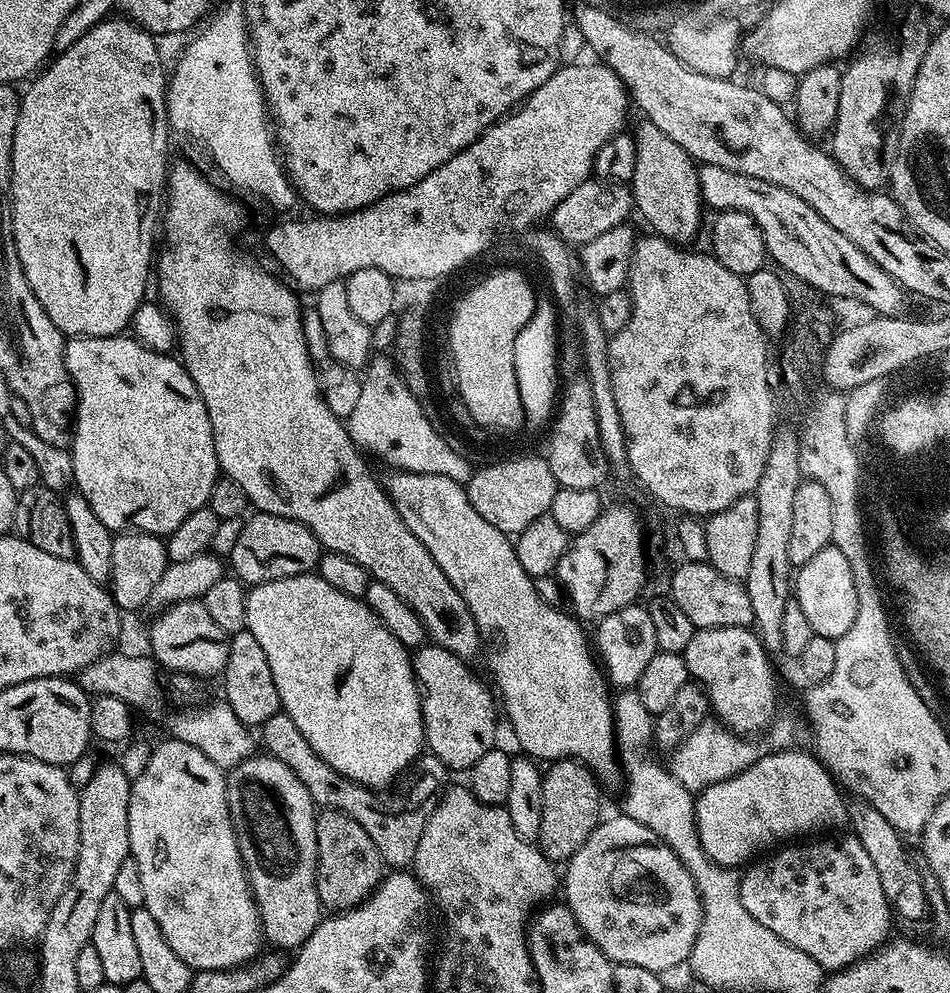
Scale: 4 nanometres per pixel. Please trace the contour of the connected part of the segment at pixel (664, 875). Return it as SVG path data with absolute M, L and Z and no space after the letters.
M617 814L609 818L601 819L596 828L590 834L590 838L586 838L584 845L575 852L569 860L566 861L565 870L562 872L562 896L566 901L568 909L574 914L574 918L578 922L578 926L588 939L594 942L594 946L598 946L598 950L602 950L602 954L608 957L613 964L629 964L630 966L646 966L646 970L654 970L661 974L667 974L671 968L676 968L679 964L683 965L687 961L688 955L692 953L694 942L698 938L698 930L700 922L704 918L704 912L700 908L700 895L696 889L696 883L686 870L686 866L682 866L682 862L672 850L670 846L666 846L666 842L662 842L662 838L658 838L658 834L654 834L654 830L646 830L646 826L642 826L642 822L634 822L634 818L623 814Z

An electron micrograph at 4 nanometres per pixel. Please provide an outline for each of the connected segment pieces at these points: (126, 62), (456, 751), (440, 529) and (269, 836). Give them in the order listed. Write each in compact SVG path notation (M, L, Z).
M116 19L104 20L98 26L94 26L94 30L82 34L82 38L72 40L69 48L60 57L57 55L27 85L29 88L20 96L18 122L14 126L10 207L12 233L18 250L18 258L22 262L26 282L30 282L30 290L34 290L34 298L38 298L42 310L46 310L50 322L54 322L54 326L58 326L58 330L68 338L119 336L131 325L132 318L140 309L140 305L145 303L144 291L148 288L148 272L150 276L154 268L152 243L158 240L158 221L162 216L162 201L166 196L170 171L170 159L168 160L170 129L165 100L166 70L164 72L164 60L160 57L159 46L156 45L159 44L157 37L140 27L135 20Z
M431 642L425 643L423 646L415 649L414 655L412 656L412 668L416 671L416 682L420 686L420 691L422 693L422 699L420 705L422 706L422 714L424 715L424 739L426 741L426 748L431 755L437 756L438 759L442 761L449 770L456 770L456 768L461 768L461 770L467 770L474 766L474 762L478 762L478 758L482 758L482 754L486 754L492 748L497 747L498 740L496 740L496 712L498 716L498 704L494 699L493 693L490 691L488 693L488 688L475 676L474 673L468 669L469 661L462 656L456 656L450 650L445 648L439 648L438 645Z
M399 470L387 474L389 476L382 480L384 491L398 510L402 522L406 522L406 526L410 526L410 534L414 534L414 538L430 550L430 558L434 558L442 574L450 578L450 586L462 594L462 602L466 602L478 626L482 652L485 657L488 655L488 668L496 679L498 696L500 691L503 715L504 712L508 715L517 742L525 748L523 751L540 762L578 760L601 781L612 780L615 776L617 779L614 700L608 697L610 688L590 643L589 633L588 636L584 633L585 625L575 615L559 612L540 597L537 581L528 576L526 570L522 570L522 562L518 562L516 546L509 533L498 530L498 526L490 526L490 522L474 510L467 487L461 481L442 474Z
M253 754L244 760L237 768L231 769L226 776L226 798L228 799L228 809L230 810L230 818L234 826L234 834L238 838L238 850L240 857L244 863L244 869L248 875L248 885L252 891L252 897L256 903L256 909L260 915L260 926L262 936L265 941L268 940L269 945L275 946L277 949L292 948L299 949L310 938L310 934L315 930L317 924L322 919L322 909L320 907L320 899L318 898L318 890L316 889L316 813L317 805L313 804L310 794L306 790L306 786L302 786L302 782L298 782L298 778L294 774L294 770L290 770L290 766L286 766L286 762L278 762L278 758L267 754Z

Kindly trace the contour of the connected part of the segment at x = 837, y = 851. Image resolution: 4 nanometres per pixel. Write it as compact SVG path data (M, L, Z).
M838 834L825 835L825 840L818 840L822 838L809 839L807 841L809 844L802 844L806 842L792 842L787 846L777 847L771 854L749 863L743 869L740 878L740 897L742 898L742 906L746 906L746 911L758 922L762 922L762 926L766 926L766 930L774 930L774 934L778 934L778 938L782 938L782 942L790 942L790 946L802 950L802 954L810 954L810 958L814 958L814 962L818 962L818 966L824 968L825 973L828 974L849 968L857 960L862 960L869 956L871 952L876 951L881 944L889 939L890 933L888 931L892 928L892 920L894 921L892 905L889 904L888 896L882 890L882 882L878 879L878 870L874 870L874 862L867 856L866 849L862 847L862 842L858 842L858 838L851 834L845 834L845 836L834 835Z

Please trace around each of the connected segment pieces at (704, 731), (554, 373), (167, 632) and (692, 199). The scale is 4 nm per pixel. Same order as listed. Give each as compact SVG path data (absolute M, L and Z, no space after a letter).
M705 722L699 724L671 753L670 770L689 792L699 794L704 788L730 779L751 766L758 757L758 751L752 743L751 739L737 736L719 722Z
M539 295L534 314L522 328L514 344L514 370L518 381L519 398L522 401L524 424L534 432L543 433L553 419L558 402L558 392L554 389L560 380L559 357L560 337L556 320L556 302L551 296Z
M183 600L177 604L163 609L159 613L160 616L152 624L152 629L148 632L148 644L150 655L161 669L169 668L169 673L183 674L193 678L201 678L200 676L216 676L219 677L226 666L226 658L230 658L230 646L228 645L229 633L222 630L222 626L216 625L214 618L210 618L206 606L200 600Z
M640 122L636 132L634 131L634 139L636 141L636 165L630 187L635 211L638 216L640 212L641 218L652 227L649 229L655 235L663 236L664 239L681 246L691 245L691 240L700 232L700 215L706 212L705 205L700 199L700 174L696 161L686 154L686 150L682 150L682 146L678 146L678 142L662 134L662 130L658 130L658 126L653 124Z

